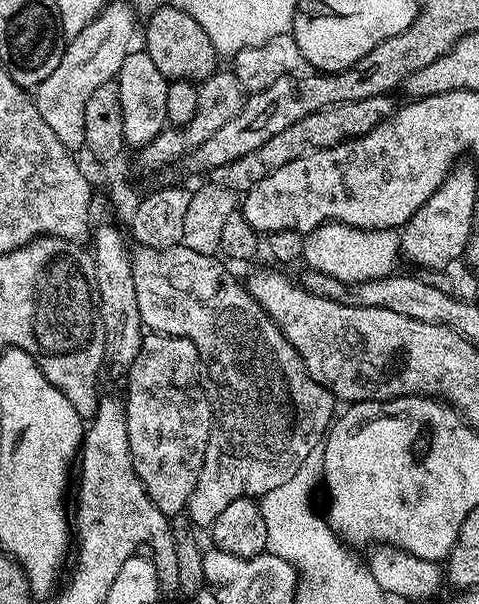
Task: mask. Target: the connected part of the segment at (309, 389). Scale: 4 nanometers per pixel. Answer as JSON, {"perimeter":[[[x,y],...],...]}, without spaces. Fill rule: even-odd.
{"perimeter":[[[182,245],[161,249],[140,246],[131,256],[133,285],[137,285],[137,309],[141,313],[141,321],[144,328],[151,333],[166,332],[169,335],[179,334],[182,339],[193,341],[193,345],[199,354],[202,370],[205,372],[206,378],[207,375],[211,378],[211,387],[209,383],[209,398],[211,401],[211,414],[213,416],[211,420],[211,436],[205,445],[203,468],[197,477],[197,485],[189,497],[185,512],[186,518],[191,518],[192,521],[190,520],[190,522],[196,528],[199,526],[203,527],[203,529],[209,529],[213,525],[213,521],[217,521],[217,516],[233,501],[238,499],[255,499],[256,497],[263,496],[265,493],[269,493],[273,489],[277,489],[277,485],[285,485],[285,481],[289,481],[289,477],[293,477],[293,473],[297,473],[297,465],[301,465],[301,461],[305,461],[305,457],[309,454],[309,447],[324,442],[325,436],[333,422],[333,416],[336,414],[335,406],[337,406],[335,396],[331,392],[326,391],[320,383],[313,381],[313,377],[305,369],[297,349],[293,349],[293,345],[289,345],[289,341],[283,336],[281,329],[275,324],[275,320],[264,312],[261,304],[247,292],[246,286],[240,280],[238,283],[237,280],[231,279],[230,273],[222,265],[224,266],[215,255],[193,253],[193,249]],[[167,302],[179,303],[180,309],[183,310],[183,320],[180,323],[175,315],[171,315],[167,319]]]}

